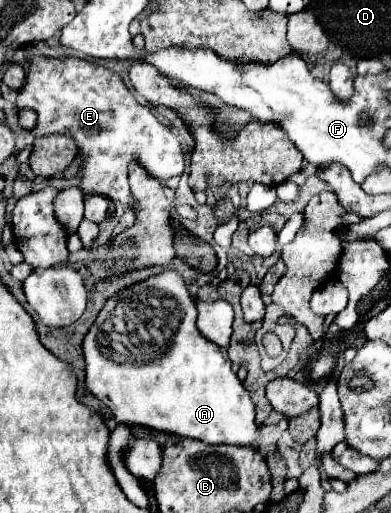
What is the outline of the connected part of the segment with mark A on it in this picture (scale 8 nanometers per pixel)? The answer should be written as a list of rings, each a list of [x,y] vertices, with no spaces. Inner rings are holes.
[[[162,272],[158,276],[152,276],[144,282],[138,282],[122,292],[118,292],[116,296],[112,296],[104,308],[100,310],[96,322],[92,324],[90,332],[86,334],[84,338],[84,358],[86,358],[86,388],[98,398],[102,400],[114,414],[114,418],[120,422],[120,424],[130,424],[130,426],[148,426],[148,428],[154,428],[158,432],[168,432],[168,434],[176,434],[176,436],[182,436],[182,438],[194,438],[194,440],[200,440],[204,444],[228,444],[228,446],[252,446],[256,440],[258,440],[258,424],[254,420],[254,402],[248,394],[248,390],[244,388],[242,380],[236,376],[236,372],[232,372],[232,362],[228,360],[226,356],[226,350],[216,346],[214,342],[206,340],[198,328],[196,328],[196,304],[192,302],[188,290],[186,290],[186,284],[184,280],[176,274],[176,272]]]

